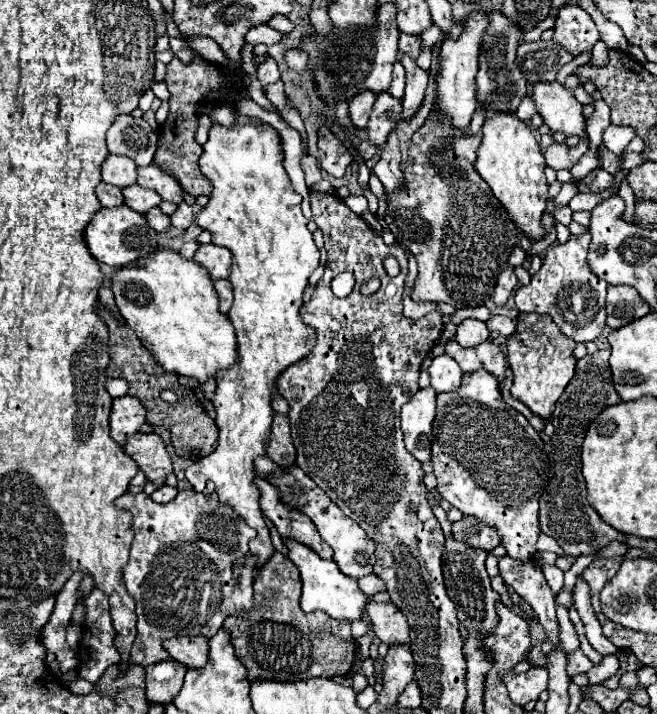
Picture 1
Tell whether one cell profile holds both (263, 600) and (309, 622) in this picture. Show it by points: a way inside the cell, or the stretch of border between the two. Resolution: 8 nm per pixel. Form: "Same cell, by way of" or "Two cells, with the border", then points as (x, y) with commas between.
Same cell, by way of (283, 618)

